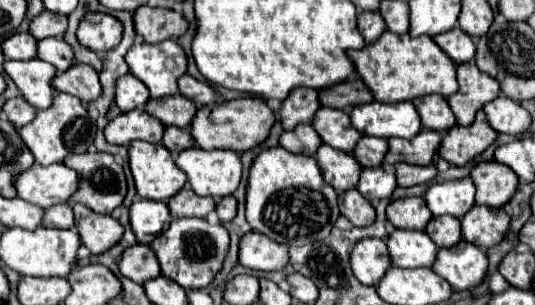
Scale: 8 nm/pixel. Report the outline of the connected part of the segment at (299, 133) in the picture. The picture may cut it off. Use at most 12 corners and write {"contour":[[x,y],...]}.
{"contour":[[296,125],[278,141],[284,149],[300,155],[318,151],[322,139],[312,125]]}

